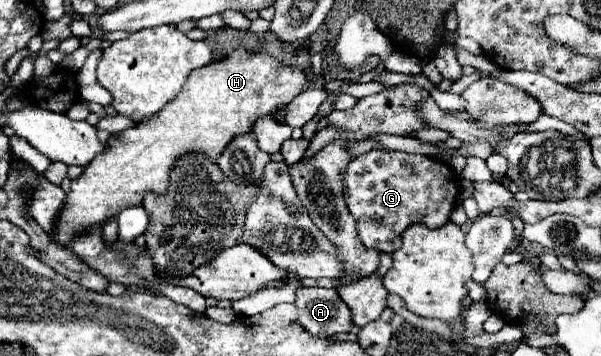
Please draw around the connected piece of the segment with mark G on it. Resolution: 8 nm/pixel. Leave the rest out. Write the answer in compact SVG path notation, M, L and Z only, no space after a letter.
M370 151L348 165L342 183L348 209L356 217L358 237L366 247L382 253L398 249L402 231L414 223L424 223L430 229L442 227L458 203L456 173L444 161L426 155Z

